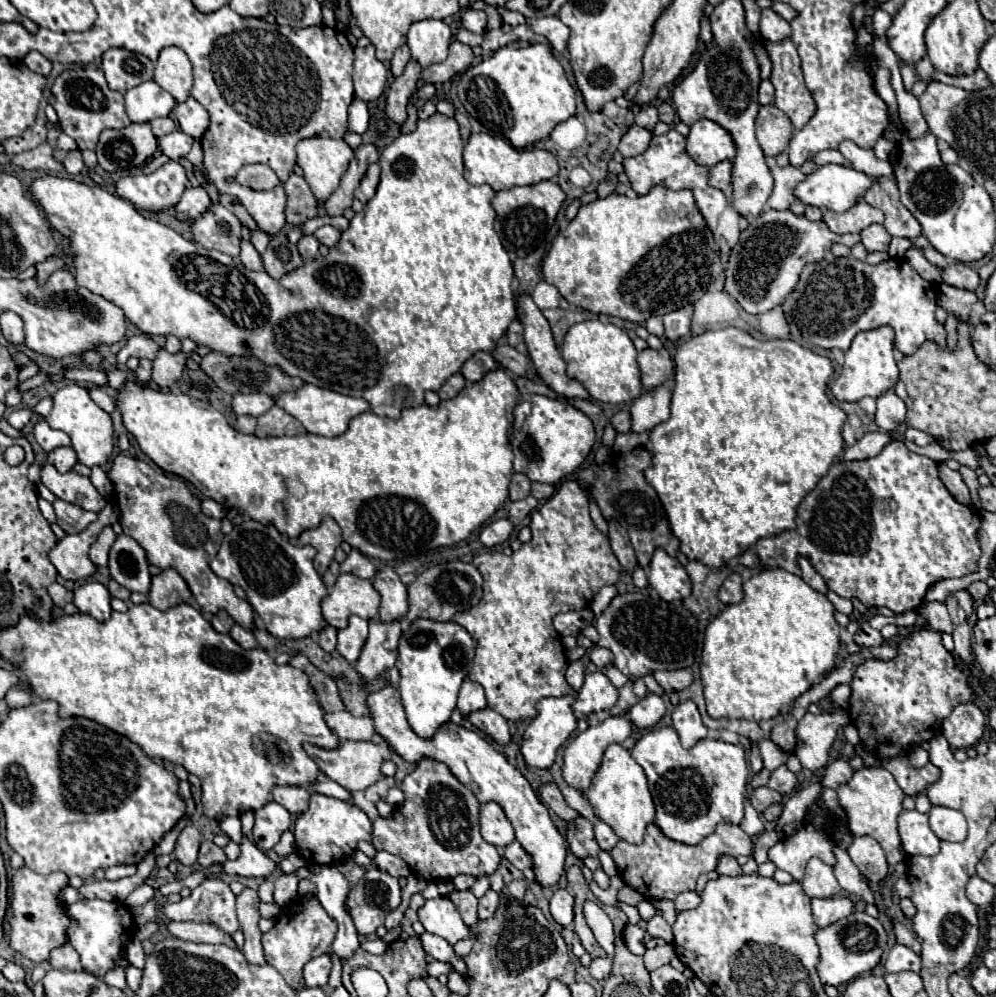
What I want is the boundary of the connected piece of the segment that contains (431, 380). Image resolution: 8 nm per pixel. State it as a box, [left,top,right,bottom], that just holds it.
[27,112,517,418]

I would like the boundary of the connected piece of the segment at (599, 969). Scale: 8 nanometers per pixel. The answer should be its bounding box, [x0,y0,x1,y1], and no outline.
[587,958,611,980]

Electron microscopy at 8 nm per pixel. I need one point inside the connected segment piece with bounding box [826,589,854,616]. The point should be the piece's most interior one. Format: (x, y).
(843, 605)

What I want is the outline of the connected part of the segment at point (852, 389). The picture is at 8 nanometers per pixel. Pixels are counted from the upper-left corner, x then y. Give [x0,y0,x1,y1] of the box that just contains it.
[831,326,899,402]

